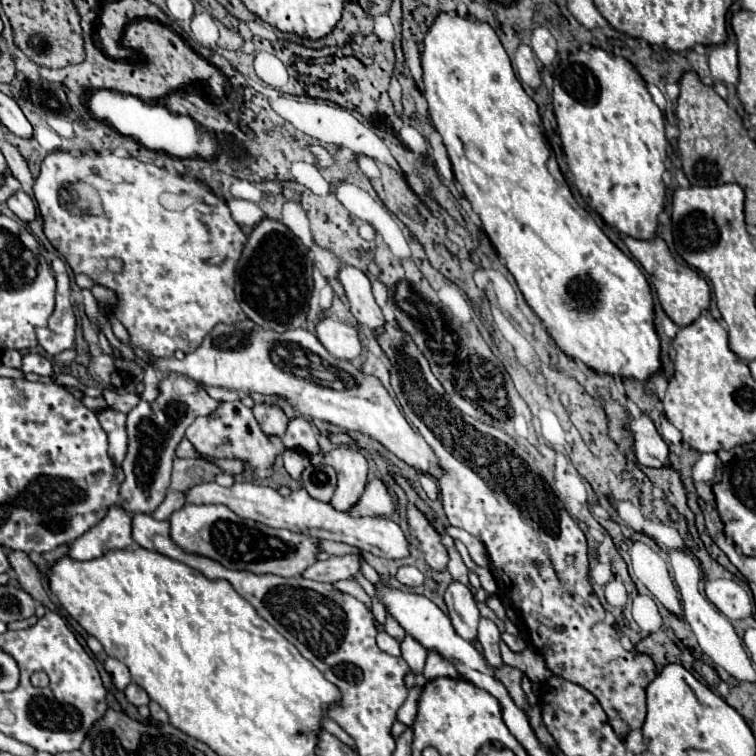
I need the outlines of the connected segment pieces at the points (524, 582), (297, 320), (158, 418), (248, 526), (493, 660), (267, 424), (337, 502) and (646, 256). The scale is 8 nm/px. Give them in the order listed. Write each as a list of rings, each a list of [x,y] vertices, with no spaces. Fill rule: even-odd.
[[[386,323],[386,335],[380,335],[378,343],[386,357],[392,361],[390,381],[408,421],[424,437],[424,441],[434,451],[438,465],[444,469],[444,473],[438,477],[438,489],[450,525],[466,529],[470,535],[484,543],[490,557],[490,571],[496,579],[500,577],[506,597],[524,621],[528,637],[544,657],[546,667],[554,675],[586,687],[600,701],[614,733],[620,739],[626,739],[630,731],[640,729],[644,723],[646,687],[656,677],[656,665],[644,653],[626,651],[618,641],[616,629],[604,621],[604,607],[594,595],[588,579],[586,537],[582,529],[566,513],[566,509],[548,495],[544,481],[538,475],[536,461],[526,449],[518,447],[518,443],[498,427],[478,423],[476,429],[476,425],[462,419],[458,409],[450,407],[448,395],[444,393],[440,381],[432,375],[418,347],[414,347],[410,335]],[[556,625],[562,625],[564,631],[556,633]]]
[[[262,219],[250,233],[236,267],[236,299],[258,325],[274,331],[298,329],[310,311],[312,267],[306,247],[284,223]]]
[[[170,375],[170,379],[160,381],[160,397],[154,403],[148,403],[140,399],[140,403],[128,413],[126,431],[128,431],[128,453],[122,461],[124,471],[124,483],[120,485],[120,507],[128,513],[146,513],[152,515],[154,509],[164,501],[168,485],[170,485],[170,471],[174,461],[174,449],[184,439],[184,431],[188,425],[200,417],[200,415],[212,415],[220,407],[220,401],[212,399],[206,389],[198,387],[196,383],[190,383],[190,379],[182,379],[182,375]]]
[[[184,505],[168,519],[172,541],[190,555],[202,555],[218,561],[226,569],[250,571],[254,575],[274,573],[280,577],[296,577],[316,561],[320,539],[290,529],[274,529],[264,523],[242,519],[222,505]]]
[[[480,619],[478,641],[482,645],[482,651],[484,651],[484,657],[486,657],[488,665],[492,665],[494,669],[500,669],[504,665],[502,657],[500,657],[500,649],[498,649],[500,631],[498,631],[498,627],[490,619]]]
[[[260,403],[252,411],[254,411],[254,417],[258,419],[264,435],[276,435],[276,437],[284,435],[286,425],[288,425],[288,417],[284,415],[284,411],[280,407]]]
[[[340,447],[330,451],[328,455],[314,455],[310,457],[312,463],[328,463],[336,469],[338,473],[338,487],[330,499],[330,505],[336,511],[350,511],[364,487],[366,487],[366,473],[368,473],[368,463],[364,455],[358,449],[350,447]]]
[[[624,237],[624,243],[628,247],[628,251],[636,257],[636,261],[646,269],[646,273],[650,275],[652,279],[652,285],[656,289],[656,295],[658,295],[658,301],[664,309],[664,313],[678,325],[678,327],[684,327],[684,325],[690,325],[694,319],[700,317],[702,311],[708,309],[710,305],[710,287],[708,283],[704,281],[704,277],[694,271],[692,267],[688,265],[682,265],[682,263],[676,263],[674,257],[670,255],[666,243],[660,239],[660,237],[652,237],[648,241],[640,241],[640,239],[634,239],[634,237]]]

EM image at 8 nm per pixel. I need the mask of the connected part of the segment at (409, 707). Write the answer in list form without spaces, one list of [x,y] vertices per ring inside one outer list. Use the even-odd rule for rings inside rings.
[[[412,687],[404,705],[400,707],[398,711],[398,721],[402,721],[404,725],[412,725],[414,723],[414,717],[416,717],[416,709],[418,709],[418,699],[420,699],[420,693],[422,693],[422,687]]]

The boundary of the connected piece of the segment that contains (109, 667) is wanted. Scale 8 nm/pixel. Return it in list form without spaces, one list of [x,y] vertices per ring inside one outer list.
[[[108,657],[104,661],[104,669],[112,675],[112,681],[114,681],[116,689],[120,689],[120,691],[126,689],[126,685],[130,683],[130,671],[128,671],[128,667],[122,661],[118,661],[114,657]]]

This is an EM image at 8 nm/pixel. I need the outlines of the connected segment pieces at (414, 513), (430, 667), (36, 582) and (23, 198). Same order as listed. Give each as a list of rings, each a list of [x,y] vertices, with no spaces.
[[[408,503],[408,507],[406,507],[406,521],[408,521],[408,527],[410,527],[414,539],[418,541],[424,561],[434,571],[446,571],[448,551],[442,545],[438,531],[430,525],[430,521],[424,517],[424,513],[414,503]]]
[[[428,651],[428,659],[426,659],[426,667],[424,667],[424,677],[436,679],[436,677],[460,677],[456,667],[452,663],[446,663],[446,659],[442,659],[442,655],[434,655],[434,651]]]
[[[12,551],[12,553],[8,555],[8,559],[10,559],[12,569],[14,569],[16,575],[18,575],[20,587],[22,587],[28,595],[32,595],[36,601],[40,601],[48,611],[58,611],[58,607],[50,601],[50,597],[48,597],[48,593],[46,593],[46,589],[44,589],[44,585],[42,585],[42,575],[40,575],[40,571],[38,571],[36,565],[28,559],[28,555],[22,553],[22,551]]]
[[[18,191],[16,195],[12,195],[8,199],[8,207],[18,215],[18,219],[22,219],[24,223],[32,223],[36,219],[36,207],[32,203],[32,199],[24,193],[24,191]]]

